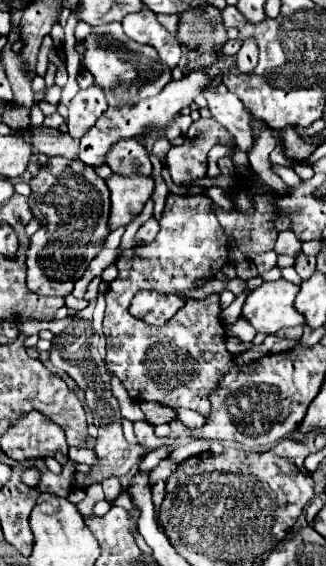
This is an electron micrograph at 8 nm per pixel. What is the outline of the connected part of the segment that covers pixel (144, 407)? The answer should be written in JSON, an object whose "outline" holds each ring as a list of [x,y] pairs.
{"outline":[[[139,403],[141,411],[145,413],[145,419],[157,427],[157,425],[163,425],[163,423],[171,423],[177,419],[177,413],[175,409],[167,409],[167,407],[161,407],[161,405],[153,405],[153,403]]]}

